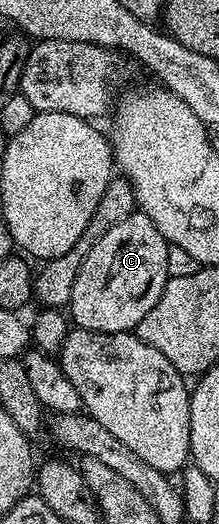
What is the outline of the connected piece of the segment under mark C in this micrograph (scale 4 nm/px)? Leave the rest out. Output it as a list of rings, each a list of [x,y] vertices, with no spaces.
[[[143,211],[132,212],[123,222],[115,222],[81,261],[67,305],[70,321],[92,332],[133,332],[151,311],[151,306],[159,302],[159,294],[163,294],[163,286],[169,281],[169,247],[155,222]]]

